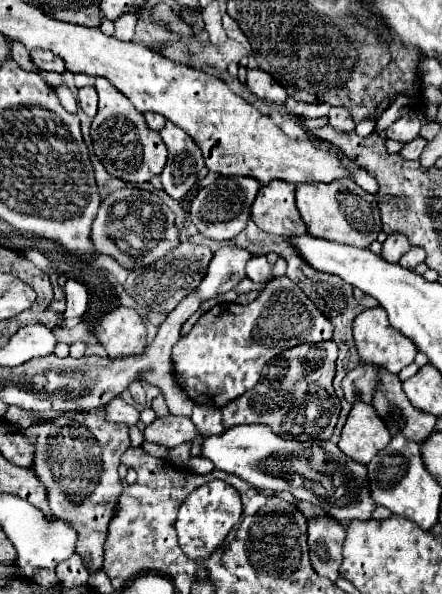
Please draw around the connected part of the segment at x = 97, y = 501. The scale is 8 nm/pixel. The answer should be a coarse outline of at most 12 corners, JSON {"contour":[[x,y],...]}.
{"contour":[[106,407],[34,423],[52,515],[100,569],[128,425]]}

